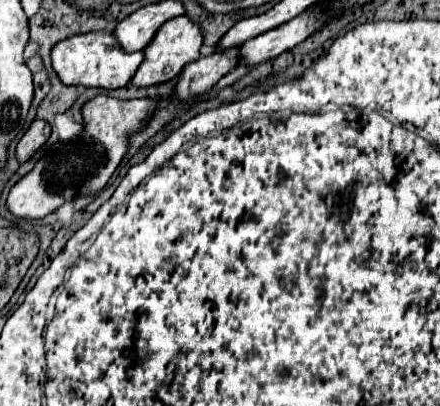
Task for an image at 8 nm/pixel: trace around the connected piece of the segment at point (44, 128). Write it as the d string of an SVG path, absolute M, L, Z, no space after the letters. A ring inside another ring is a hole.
M35 119L17 145L17 159L21 163L29 161L49 141L49 137L51 137L51 125L43 119Z

